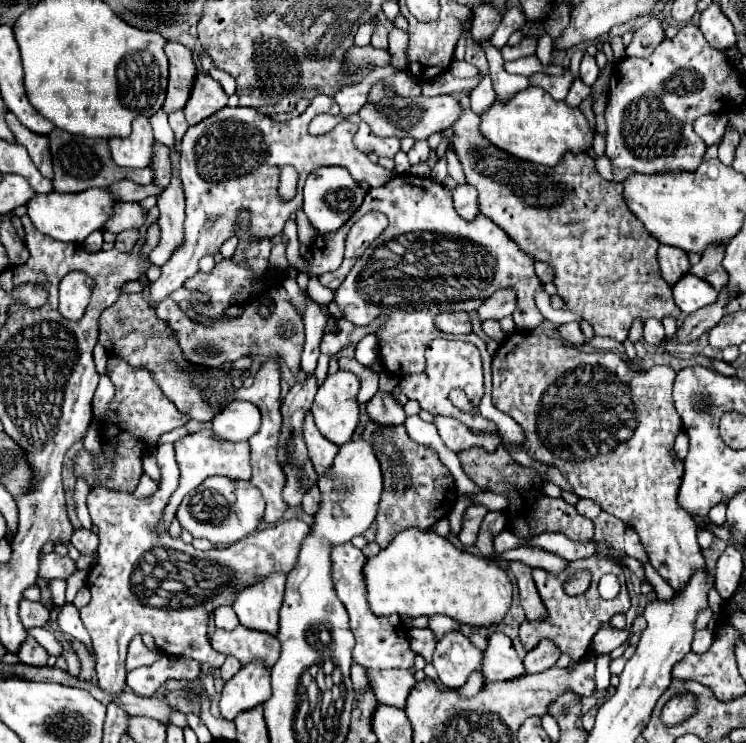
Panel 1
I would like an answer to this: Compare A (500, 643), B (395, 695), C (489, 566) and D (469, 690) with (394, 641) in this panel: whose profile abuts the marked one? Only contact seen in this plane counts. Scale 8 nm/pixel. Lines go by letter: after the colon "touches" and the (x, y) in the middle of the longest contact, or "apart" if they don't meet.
A: apart
B: touches (387, 668)
C: touches (367, 600)
D: apart

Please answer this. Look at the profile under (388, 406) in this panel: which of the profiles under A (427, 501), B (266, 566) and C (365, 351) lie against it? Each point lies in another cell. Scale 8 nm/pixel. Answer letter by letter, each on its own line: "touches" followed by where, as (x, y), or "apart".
A: touches (384, 424)
B: apart
C: apart

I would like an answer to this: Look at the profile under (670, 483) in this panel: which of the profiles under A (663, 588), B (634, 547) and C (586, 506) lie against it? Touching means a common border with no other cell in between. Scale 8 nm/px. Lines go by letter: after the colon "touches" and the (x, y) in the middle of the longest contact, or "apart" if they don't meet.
A: touches (661, 575)
B: touches (640, 540)
C: touches (593, 501)

